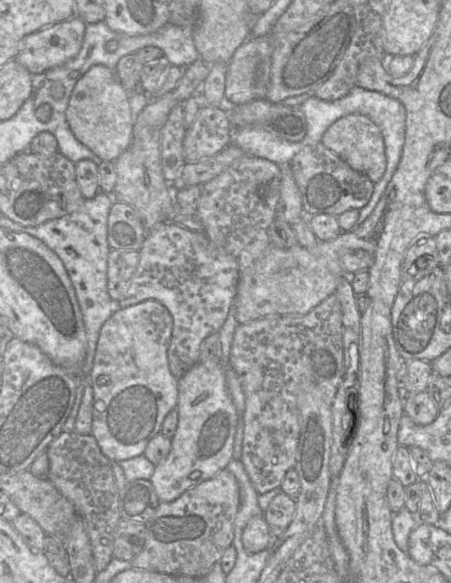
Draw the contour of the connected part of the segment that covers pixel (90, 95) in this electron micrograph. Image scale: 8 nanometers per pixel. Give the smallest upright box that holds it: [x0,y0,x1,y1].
[66,65,133,162]

